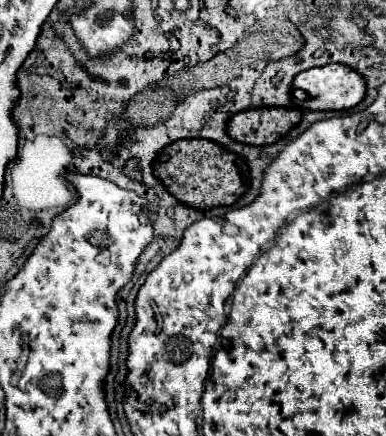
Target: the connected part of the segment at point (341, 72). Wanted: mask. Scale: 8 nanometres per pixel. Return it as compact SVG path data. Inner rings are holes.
M323 65L303 71L293 79L293 87L309 95L305 109L311 111L345 111L365 97L361 75L343 65Z

